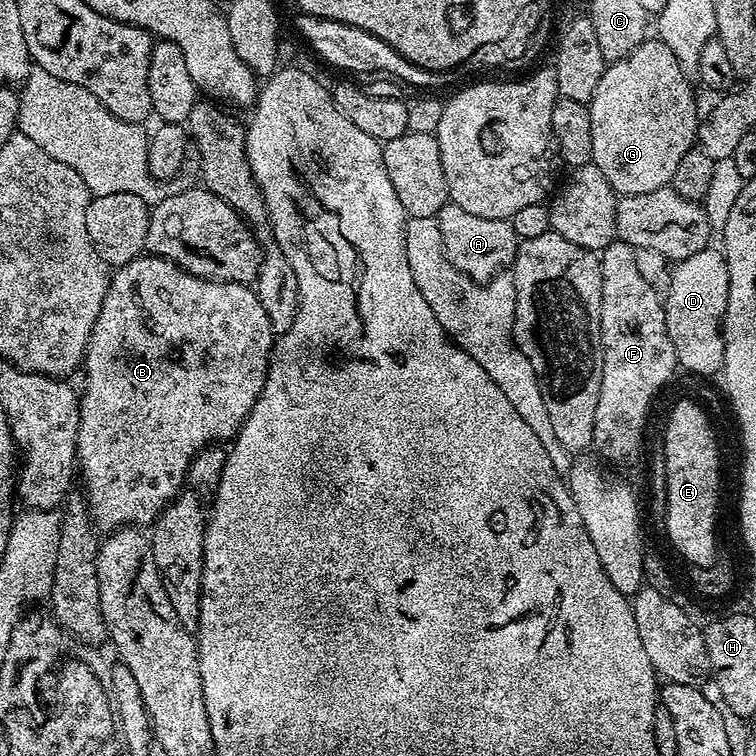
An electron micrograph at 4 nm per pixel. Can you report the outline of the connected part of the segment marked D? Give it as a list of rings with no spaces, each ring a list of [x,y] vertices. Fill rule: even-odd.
[[[719,247],[699,248],[690,253],[685,260],[675,261],[672,277],[668,280],[668,296],[663,297],[666,330],[670,334],[670,342],[674,346],[677,365],[681,369],[693,372],[696,376],[712,376],[724,367],[724,310],[728,297],[728,264],[724,260],[723,251]]]

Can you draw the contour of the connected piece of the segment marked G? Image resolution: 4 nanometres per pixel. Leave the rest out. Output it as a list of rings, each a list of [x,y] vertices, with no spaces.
[[[645,38],[628,56],[609,63],[590,101],[590,130],[594,138],[592,163],[602,170],[606,181],[620,196],[636,196],[671,185],[682,154],[698,140],[697,93],[692,93],[674,50],[665,40]]]

